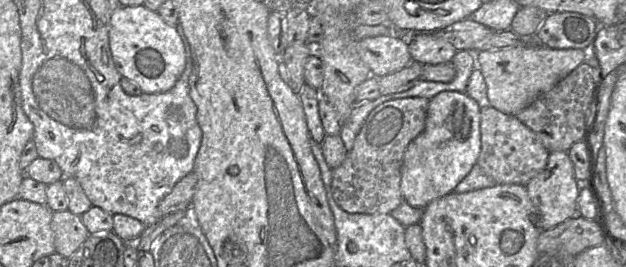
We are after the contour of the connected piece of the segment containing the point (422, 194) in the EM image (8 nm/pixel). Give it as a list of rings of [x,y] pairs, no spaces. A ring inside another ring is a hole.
[[[443,91],[429,100],[425,128],[421,134],[419,134],[415,139],[413,139],[409,143],[403,155],[400,189],[404,201],[406,201],[413,207],[425,208],[432,201],[440,197],[443,197],[451,192],[454,192],[455,187],[469,174],[472,167],[477,163],[481,151],[480,109],[481,108],[479,107],[478,103],[474,99],[472,99],[469,95],[467,95],[466,92]]]

